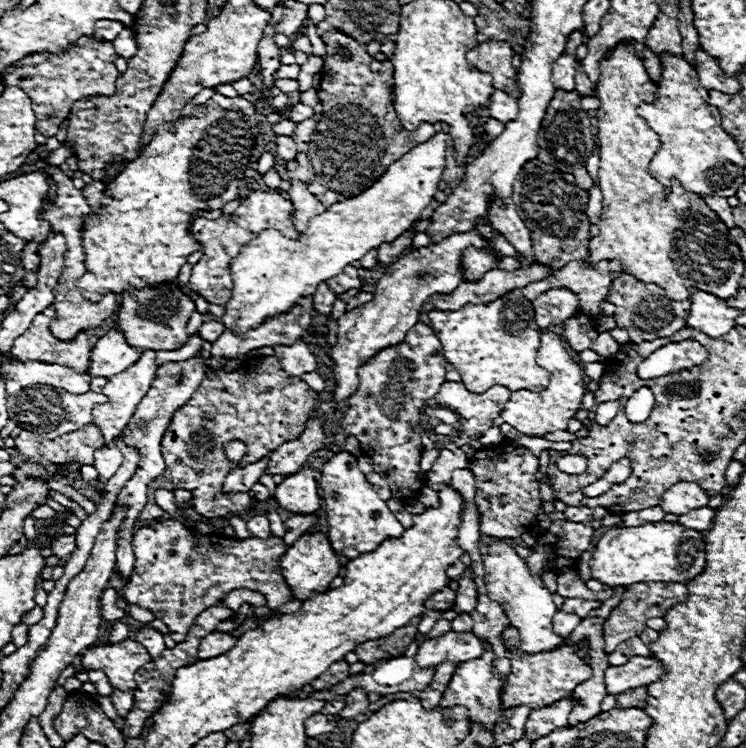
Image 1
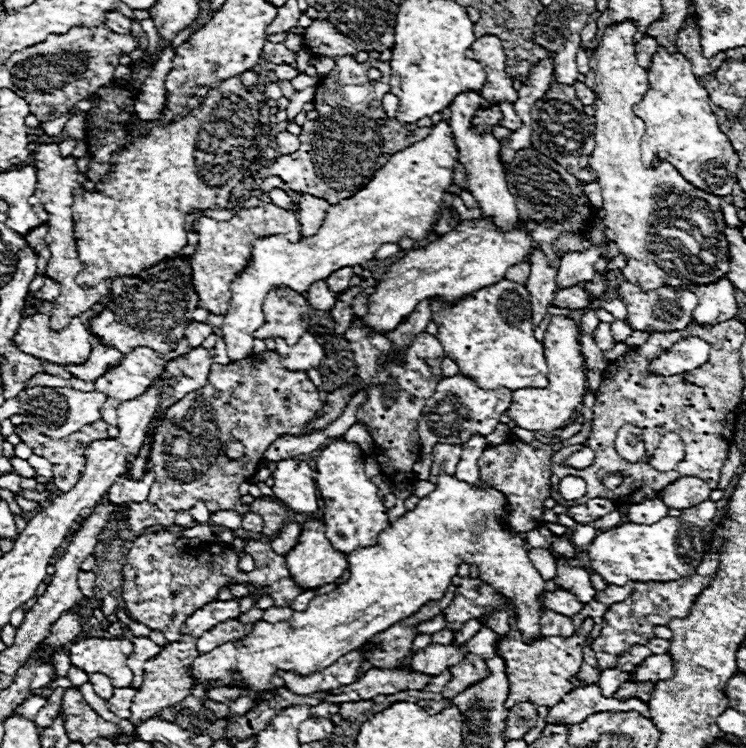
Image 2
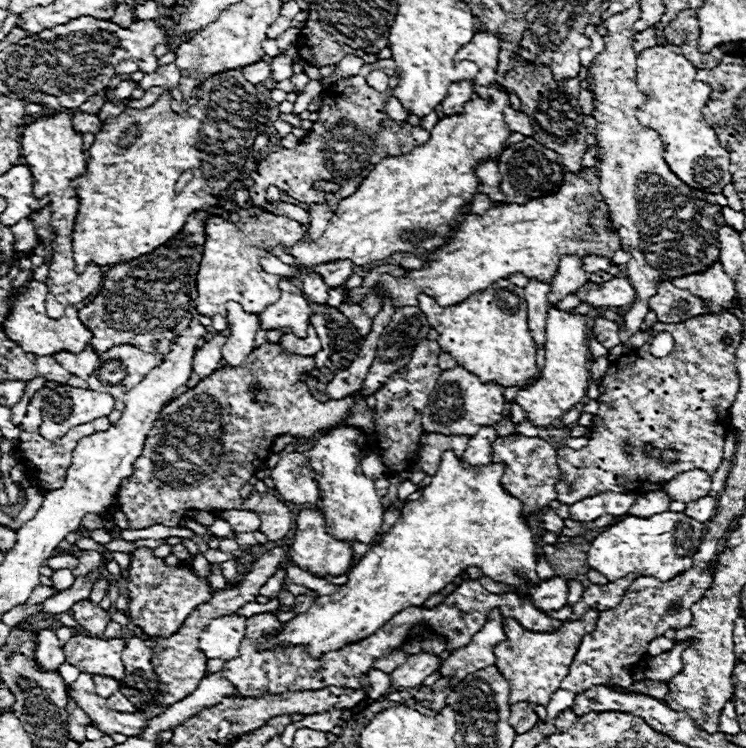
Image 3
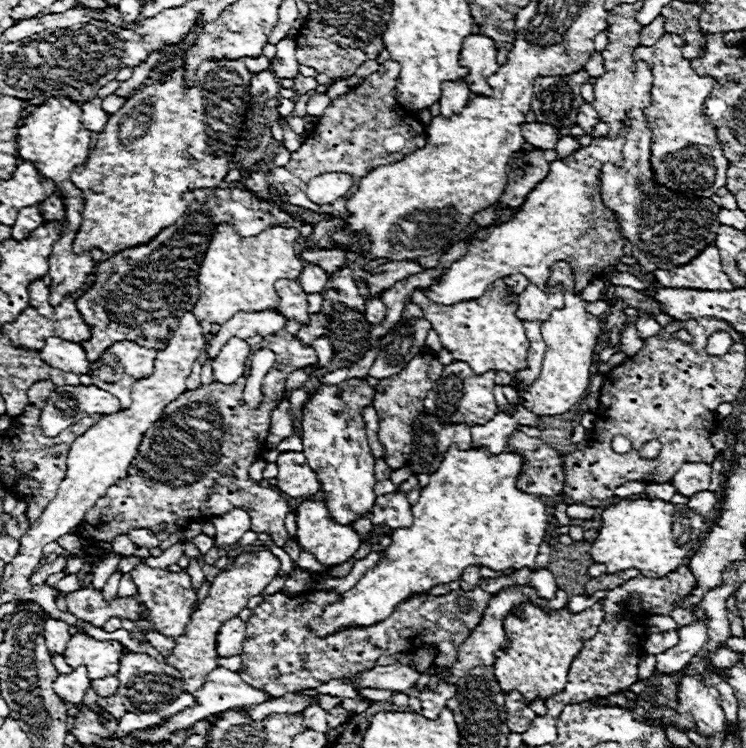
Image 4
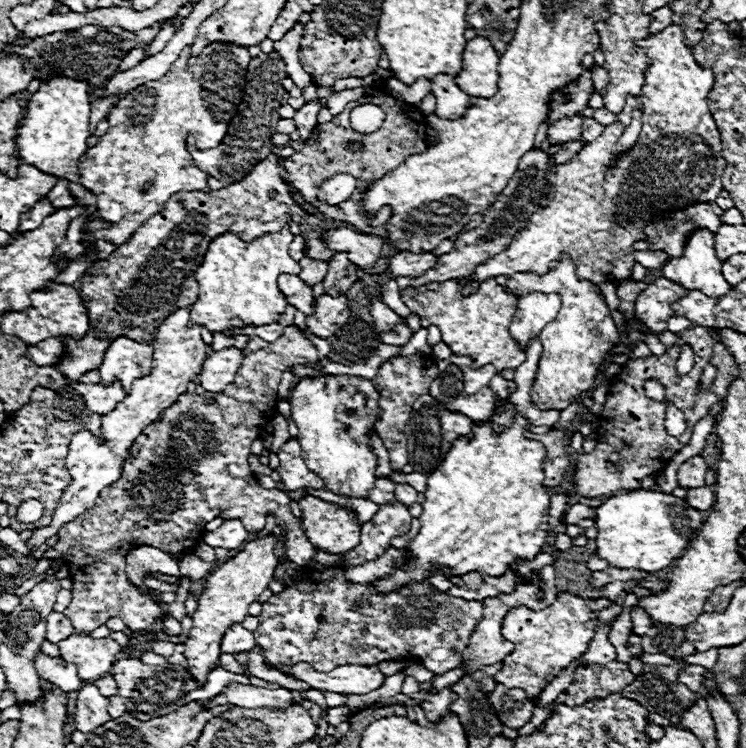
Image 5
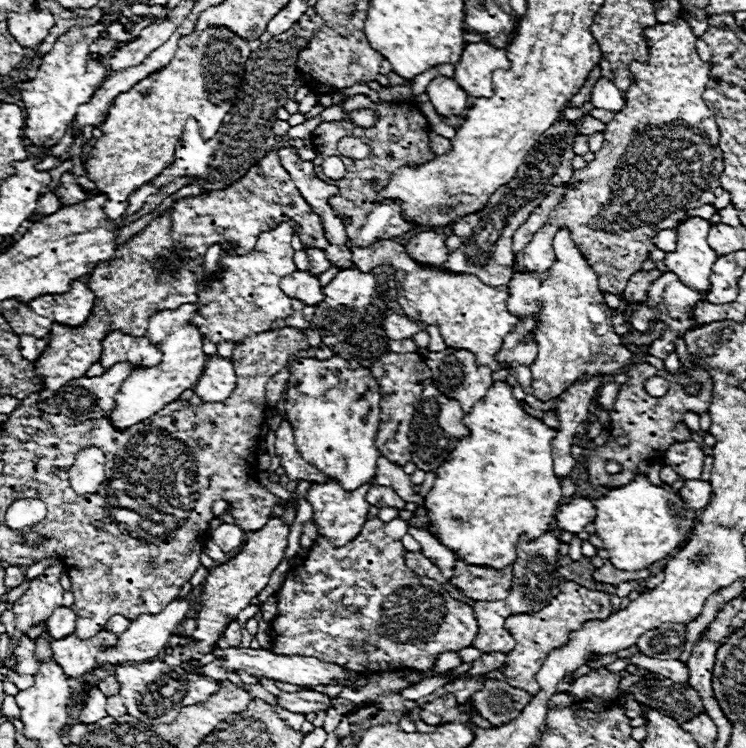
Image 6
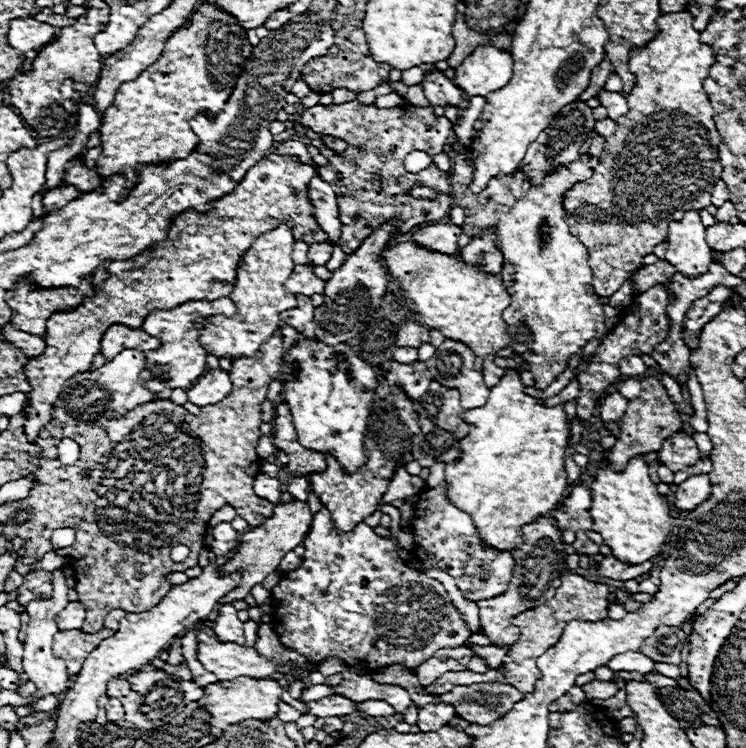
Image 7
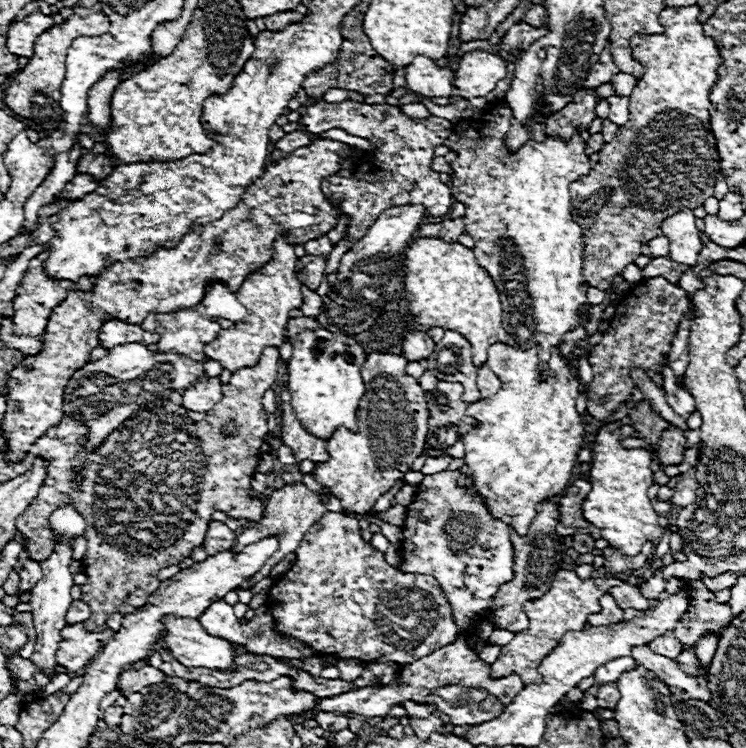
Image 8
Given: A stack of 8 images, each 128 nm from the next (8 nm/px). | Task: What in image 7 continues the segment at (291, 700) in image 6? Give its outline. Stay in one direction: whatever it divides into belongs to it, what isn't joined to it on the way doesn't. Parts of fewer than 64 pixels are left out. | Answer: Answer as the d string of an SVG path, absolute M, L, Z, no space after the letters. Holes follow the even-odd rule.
M326 696L314 702L306 702L308 714L318 716L318 718L328 718L328 716L346 716L356 712L356 706L350 698L344 696Z

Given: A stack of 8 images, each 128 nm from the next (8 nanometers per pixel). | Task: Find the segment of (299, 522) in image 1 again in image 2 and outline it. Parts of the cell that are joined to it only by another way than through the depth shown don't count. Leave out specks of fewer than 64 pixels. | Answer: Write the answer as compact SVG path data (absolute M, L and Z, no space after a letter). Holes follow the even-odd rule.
M288 522L288 524L284 526L284 530L280 530L280 532L276 534L276 538L272 538L272 548L274 548L274 552L278 552L278 554L288 554L288 552L296 546L300 532L302 532L302 524L298 524L298 522Z

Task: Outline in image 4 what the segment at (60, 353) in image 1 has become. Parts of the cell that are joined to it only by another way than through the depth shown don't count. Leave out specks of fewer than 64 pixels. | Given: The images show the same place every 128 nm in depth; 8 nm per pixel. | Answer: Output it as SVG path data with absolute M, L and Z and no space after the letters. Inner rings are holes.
M42 280L32 282L28 290L30 290L30 306L22 310L14 322L8 322L2 326L2 332L10 336L14 346L20 346L24 350L42 350L46 340L52 338L52 334L56 334L56 338L64 338L66 342L84 342L90 338L90 328L82 320L72 298L64 298L60 306L52 308L48 304L48 294L50 294L48 286Z

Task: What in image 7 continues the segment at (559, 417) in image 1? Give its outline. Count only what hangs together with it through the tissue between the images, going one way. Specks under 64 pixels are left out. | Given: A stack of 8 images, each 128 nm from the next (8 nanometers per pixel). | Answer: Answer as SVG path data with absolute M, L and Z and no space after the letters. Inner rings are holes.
M458 154L454 158L454 174L450 176L452 196L466 214L462 232L466 236L476 236L482 228L496 226L496 244L504 254L500 278L510 294L510 306L504 310L504 320L510 326L510 346L514 350L532 350L532 354L546 358L547 366L554 366L555 363L560 368L560 371L546 370L535 374L534 386L542 390L566 370L568 360L592 338L606 338L610 334L604 324L604 304L592 286L588 250L570 234L562 206L562 194L576 182L592 176L592 168L588 166L590 156L580 156L568 168L550 174L544 180L544 186L530 188L518 168L510 176L492 178L482 194L472 194L468 188L472 180L472 166L464 158L466 154ZM542 220L546 220L550 226L546 246L542 246L538 236ZM628 356L620 360L620 372L628 378L636 378L636 376L644 376L646 374L646 364L642 362L640 356Z

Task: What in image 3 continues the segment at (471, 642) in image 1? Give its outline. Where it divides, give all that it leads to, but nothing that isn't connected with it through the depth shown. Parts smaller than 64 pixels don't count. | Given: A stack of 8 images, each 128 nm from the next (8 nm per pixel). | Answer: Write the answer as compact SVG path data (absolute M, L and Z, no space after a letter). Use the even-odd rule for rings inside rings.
M420 652L420 654L412 654L408 656L408 662L404 666L398 666L392 674L392 686L398 690L404 688L418 688L422 684L422 680L434 672L438 672L442 666L442 660L436 654L428 654L428 652Z

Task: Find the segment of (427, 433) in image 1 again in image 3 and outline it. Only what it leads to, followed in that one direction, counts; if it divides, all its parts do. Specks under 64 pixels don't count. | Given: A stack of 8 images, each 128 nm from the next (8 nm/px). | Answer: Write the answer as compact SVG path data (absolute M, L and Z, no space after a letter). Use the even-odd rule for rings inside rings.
M456 366L452 370L444 370L438 378L436 390L432 392L428 406L422 412L422 428L424 432L436 432L444 436L472 436L480 426L494 426L502 420L506 398L502 390L494 384L482 384L474 374Z

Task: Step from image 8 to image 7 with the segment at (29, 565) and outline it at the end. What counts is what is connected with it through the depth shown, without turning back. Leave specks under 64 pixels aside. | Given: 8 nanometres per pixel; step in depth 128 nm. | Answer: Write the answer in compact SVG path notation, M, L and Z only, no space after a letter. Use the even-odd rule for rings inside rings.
M42 570L26 574L24 584L16 590L18 592L16 602L26 608L26 604L32 602L32 598L38 598L38 596L52 598L52 582L50 580L52 580L52 574L42 572Z

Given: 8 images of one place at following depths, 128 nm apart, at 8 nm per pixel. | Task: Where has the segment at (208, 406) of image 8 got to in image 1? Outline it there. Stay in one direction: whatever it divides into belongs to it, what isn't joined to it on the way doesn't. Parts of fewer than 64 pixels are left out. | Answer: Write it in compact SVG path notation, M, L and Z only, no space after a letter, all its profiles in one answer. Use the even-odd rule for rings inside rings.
M434 134L428 142L394 162L364 194L336 202L326 212L312 216L298 240L290 240L276 230L264 230L242 246L238 256L230 262L232 298L220 322L224 322L228 330L244 334L268 316L292 310L298 298L316 292L320 280L324 282L340 274L344 266L360 260L368 250L396 240L418 220L420 212L434 198L436 184L444 172L444 146L446 134Z

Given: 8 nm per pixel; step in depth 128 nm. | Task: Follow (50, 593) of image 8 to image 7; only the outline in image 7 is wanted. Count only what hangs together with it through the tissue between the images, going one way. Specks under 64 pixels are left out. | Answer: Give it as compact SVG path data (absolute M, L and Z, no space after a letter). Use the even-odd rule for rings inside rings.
M54 570L52 572L52 580L54 580L54 596L52 600L32 600L28 604L28 614L30 614L30 624L26 630L26 646L24 646L24 672L28 674L28 678L36 684L36 694L38 698L44 698L48 694L66 694L68 690L68 672L66 672L66 664L54 656L52 652L52 642L54 642L54 634L58 632L56 626L56 616L58 612L68 604L68 586L66 586L66 574L62 570Z

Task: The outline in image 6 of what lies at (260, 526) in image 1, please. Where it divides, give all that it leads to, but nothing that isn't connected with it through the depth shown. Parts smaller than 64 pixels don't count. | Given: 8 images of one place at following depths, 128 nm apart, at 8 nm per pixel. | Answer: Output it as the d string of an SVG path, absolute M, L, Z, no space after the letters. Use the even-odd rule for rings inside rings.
M220 524L218 528L210 530L210 540L220 546L224 552L230 552L234 548L238 548L244 542L246 532L242 528L238 528L236 524Z

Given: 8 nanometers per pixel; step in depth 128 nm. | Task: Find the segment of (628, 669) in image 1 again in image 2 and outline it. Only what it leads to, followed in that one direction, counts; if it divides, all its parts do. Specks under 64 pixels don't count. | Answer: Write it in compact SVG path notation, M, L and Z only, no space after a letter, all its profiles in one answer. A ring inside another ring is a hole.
M652 654L644 662L640 662L630 674L632 674L632 682L668 680L674 674L672 658L668 654Z

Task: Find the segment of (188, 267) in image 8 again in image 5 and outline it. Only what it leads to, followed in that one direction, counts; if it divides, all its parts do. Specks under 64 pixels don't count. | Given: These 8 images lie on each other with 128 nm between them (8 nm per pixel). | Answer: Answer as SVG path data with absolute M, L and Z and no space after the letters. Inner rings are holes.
M276 154L264 158L254 166L252 174L222 190L182 190L172 194L160 214L148 218L128 242L114 250L106 260L94 262L80 278L78 290L88 308L92 326L82 340L62 337L64 355L56 368L62 370L66 378L78 380L82 374L100 366L104 350L108 350L108 340L126 336L136 342L154 342L156 330L152 330L152 320L162 320L168 312L188 308L196 302L198 284L194 274L208 244L216 236L234 232L240 238L254 240L262 234L280 230L288 222L296 222L302 228L306 256L330 262L336 250L326 248L320 240L320 234L326 230L324 222L304 212L294 202L288 184L280 178L280 158Z

